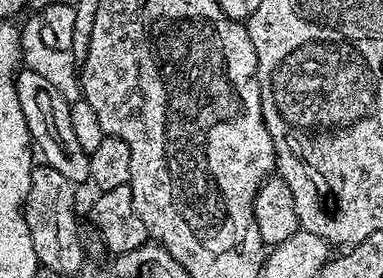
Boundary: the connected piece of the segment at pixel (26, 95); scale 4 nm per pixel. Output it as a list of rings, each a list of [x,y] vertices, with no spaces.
[[[27,69],[17,70],[16,92],[39,158],[41,155],[44,158],[41,160],[47,166],[58,169],[58,173],[62,173],[62,177],[66,177],[70,182],[77,185],[87,184],[90,173],[89,152],[82,149],[82,144],[74,133],[74,125],[70,125],[72,103],[62,95],[57,86],[53,86],[47,78],[42,77],[41,73]]]

